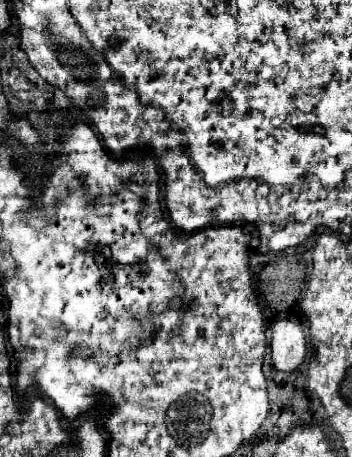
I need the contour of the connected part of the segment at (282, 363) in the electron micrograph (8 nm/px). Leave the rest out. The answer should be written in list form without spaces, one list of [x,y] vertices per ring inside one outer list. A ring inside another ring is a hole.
[[[278,318],[272,326],[272,364],[278,370],[296,370],[306,356],[306,336],[300,322]]]

